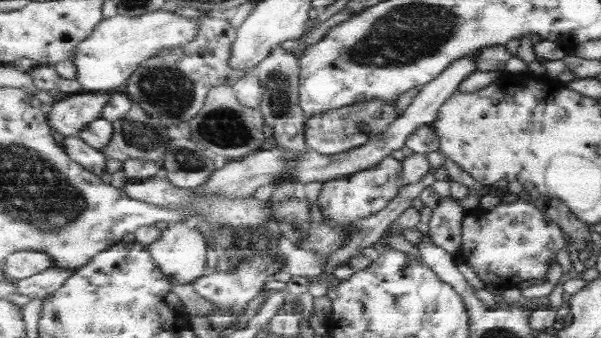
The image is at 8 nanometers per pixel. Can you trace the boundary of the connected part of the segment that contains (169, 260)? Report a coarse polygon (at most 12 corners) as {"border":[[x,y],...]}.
{"border":[[183,221],[149,250],[172,281],[209,273],[206,238]]}

